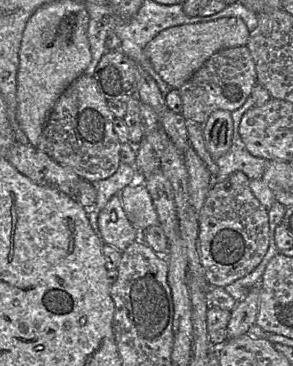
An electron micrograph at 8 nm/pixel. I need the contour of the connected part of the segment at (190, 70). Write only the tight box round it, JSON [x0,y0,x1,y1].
[144,17,250,89]

